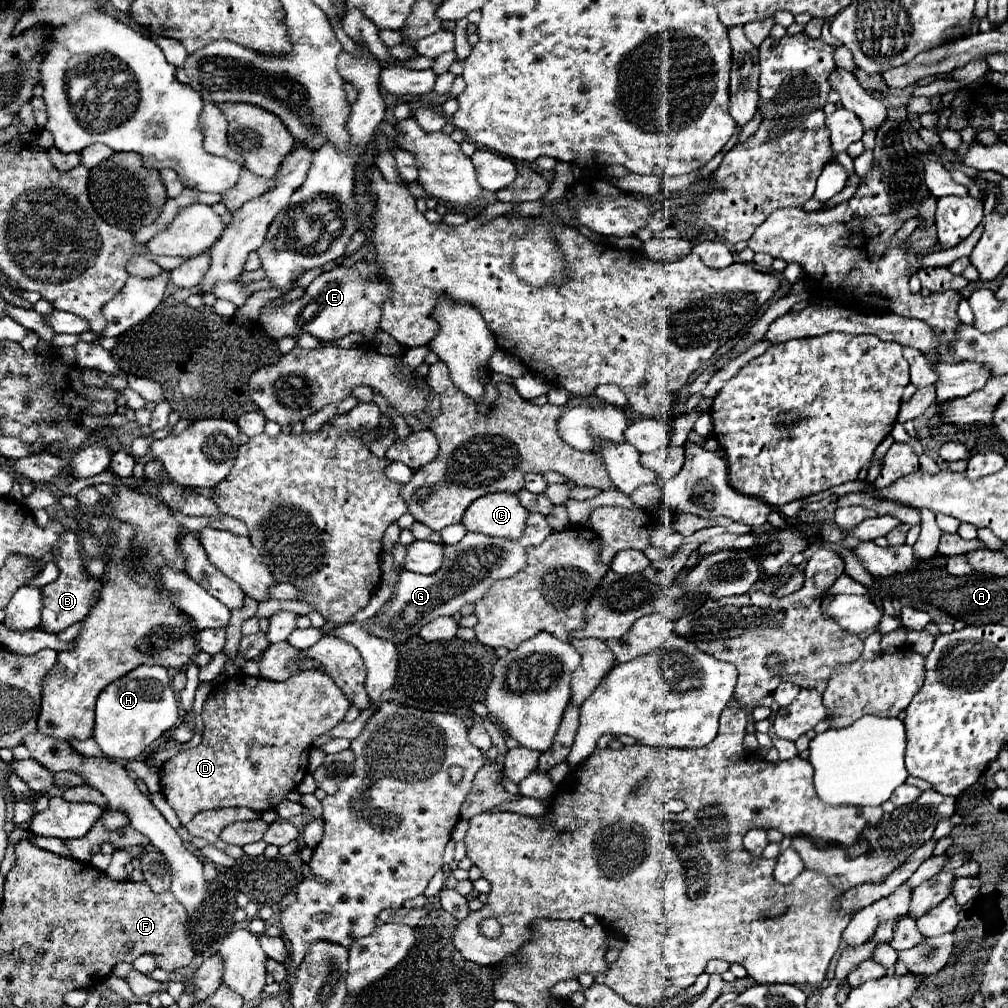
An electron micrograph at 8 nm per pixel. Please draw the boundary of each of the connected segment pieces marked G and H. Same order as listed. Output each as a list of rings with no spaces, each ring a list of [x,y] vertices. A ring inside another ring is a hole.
[[[532,512],[526,522],[524,536],[520,540],[506,538],[490,538],[484,534],[466,534],[456,546],[446,548],[446,560],[442,568],[432,576],[422,576],[404,570],[400,574],[396,594],[386,612],[372,618],[372,634],[378,638],[388,638],[394,644],[400,644],[420,630],[420,626],[432,622],[438,616],[454,616],[468,602],[480,600],[486,590],[500,578],[508,578],[520,572],[526,566],[526,548],[542,543],[552,532],[542,514]]]
[[[140,666],[106,686],[96,702],[94,740],[108,758],[134,760],[154,746],[178,722],[178,698],[170,684],[170,672],[162,666]]]

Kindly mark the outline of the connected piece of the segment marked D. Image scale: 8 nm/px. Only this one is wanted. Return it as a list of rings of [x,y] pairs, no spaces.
[[[316,670],[294,674],[284,682],[252,678],[246,674],[226,678],[222,684],[214,686],[204,702],[202,742],[188,752],[180,752],[162,766],[162,794],[182,824],[188,824],[198,812],[210,808],[244,806],[256,812],[274,810],[282,802],[284,794],[294,790],[308,774],[308,754],[314,740],[342,722],[348,708],[348,698],[340,688],[336,688],[332,678]]]

